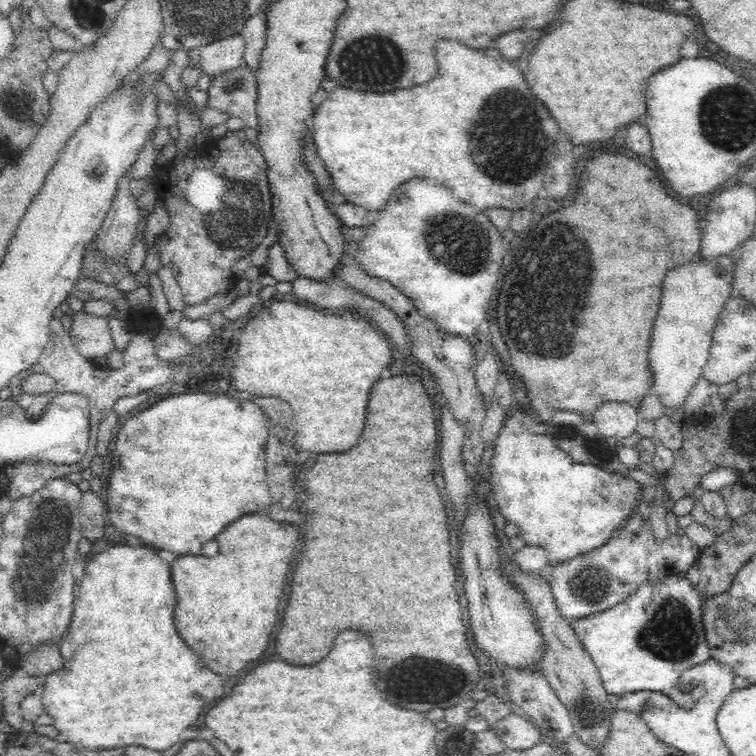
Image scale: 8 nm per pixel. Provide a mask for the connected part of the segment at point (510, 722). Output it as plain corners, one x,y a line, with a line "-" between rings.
511,712
490,729
508,749
524,750
540,743
545,737
528,718

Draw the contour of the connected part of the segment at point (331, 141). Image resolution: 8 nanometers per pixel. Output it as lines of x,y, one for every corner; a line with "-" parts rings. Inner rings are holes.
438,40
436,60
440,66
440,78
430,84
402,88
396,92
360,92
340,86
328,92
328,98
314,108
309,120
311,132
318,155
333,177
332,186
343,194
347,202
378,212
396,184
404,182
410,174
410,178
422,176
442,180
458,200
478,206
480,210
496,206
508,210
524,209
536,194
543,194
540,188
543,188
544,170
554,154
554,142
558,136
554,118
530,92
524,74
512,66
512,62
504,60
496,48
472,50
460,42
-
472,126
474,134
456,134
464,132
464,128
468,132

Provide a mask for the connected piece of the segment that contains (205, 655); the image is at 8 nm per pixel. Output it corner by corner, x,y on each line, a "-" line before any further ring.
254,513
220,532
218,556
179,555
172,562
178,598
176,630
214,674
234,676
268,648
296,544
298,532
294,526

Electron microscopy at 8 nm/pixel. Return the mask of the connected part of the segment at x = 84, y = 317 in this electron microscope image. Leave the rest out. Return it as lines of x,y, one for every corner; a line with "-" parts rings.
82,310
74,313
69,331
75,349
86,358
107,357
114,350
114,340
108,329
108,321
117,316
114,311
105,317
94,317

